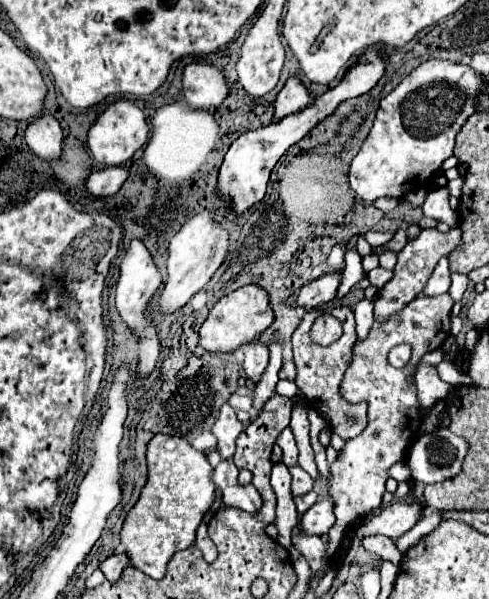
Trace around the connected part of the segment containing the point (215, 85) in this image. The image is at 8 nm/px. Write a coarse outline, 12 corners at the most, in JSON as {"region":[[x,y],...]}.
{"region":[[211,65],[183,69],[183,101],[191,109],[217,107],[227,77]]}

